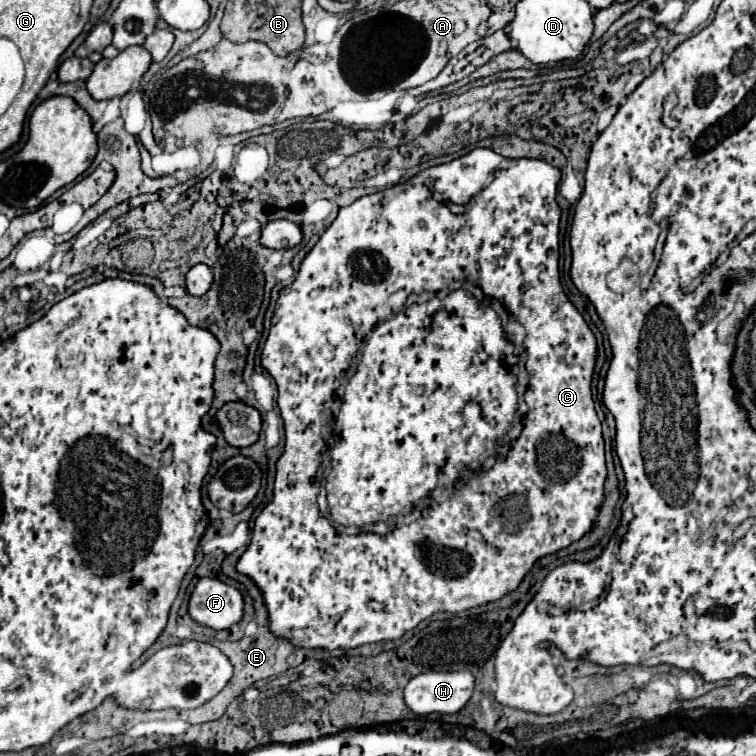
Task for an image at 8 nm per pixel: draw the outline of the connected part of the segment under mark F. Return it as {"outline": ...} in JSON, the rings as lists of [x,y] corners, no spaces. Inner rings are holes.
{"outline":[[[199,579],[189,599],[189,615],[211,629],[229,629],[243,619],[243,595],[219,579]]]}

